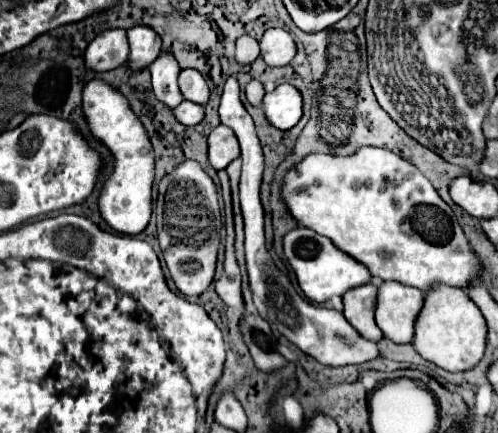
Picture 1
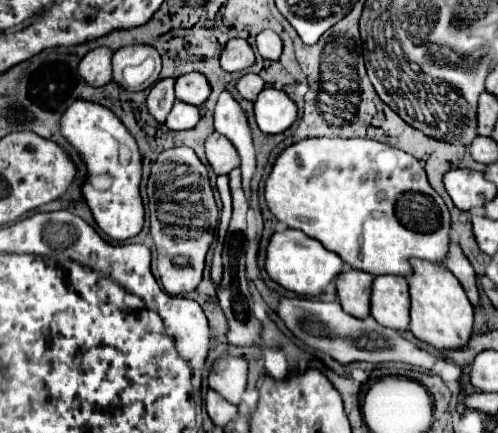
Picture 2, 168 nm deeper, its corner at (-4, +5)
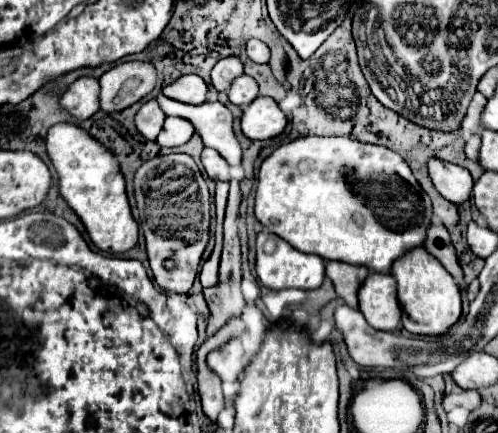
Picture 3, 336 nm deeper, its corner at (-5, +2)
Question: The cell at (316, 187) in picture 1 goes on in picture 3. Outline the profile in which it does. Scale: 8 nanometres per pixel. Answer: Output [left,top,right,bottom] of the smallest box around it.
[254,137,432,273]

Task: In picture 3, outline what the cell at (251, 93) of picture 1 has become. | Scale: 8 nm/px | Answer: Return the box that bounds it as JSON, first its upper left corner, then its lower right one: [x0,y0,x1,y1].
[228,75,258,109]

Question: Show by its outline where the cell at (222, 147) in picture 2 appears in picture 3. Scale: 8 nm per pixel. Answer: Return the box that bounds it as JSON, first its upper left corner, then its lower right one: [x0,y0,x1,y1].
[202,149,230,181]

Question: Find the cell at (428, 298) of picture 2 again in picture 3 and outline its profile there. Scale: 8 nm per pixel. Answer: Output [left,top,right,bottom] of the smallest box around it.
[390,249,462,335]

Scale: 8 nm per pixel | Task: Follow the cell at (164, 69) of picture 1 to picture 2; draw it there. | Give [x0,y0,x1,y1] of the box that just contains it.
[147,78,175,122]

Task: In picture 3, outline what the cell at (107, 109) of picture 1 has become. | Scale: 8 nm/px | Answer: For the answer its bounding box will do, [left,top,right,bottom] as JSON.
[46,123,138,253]

